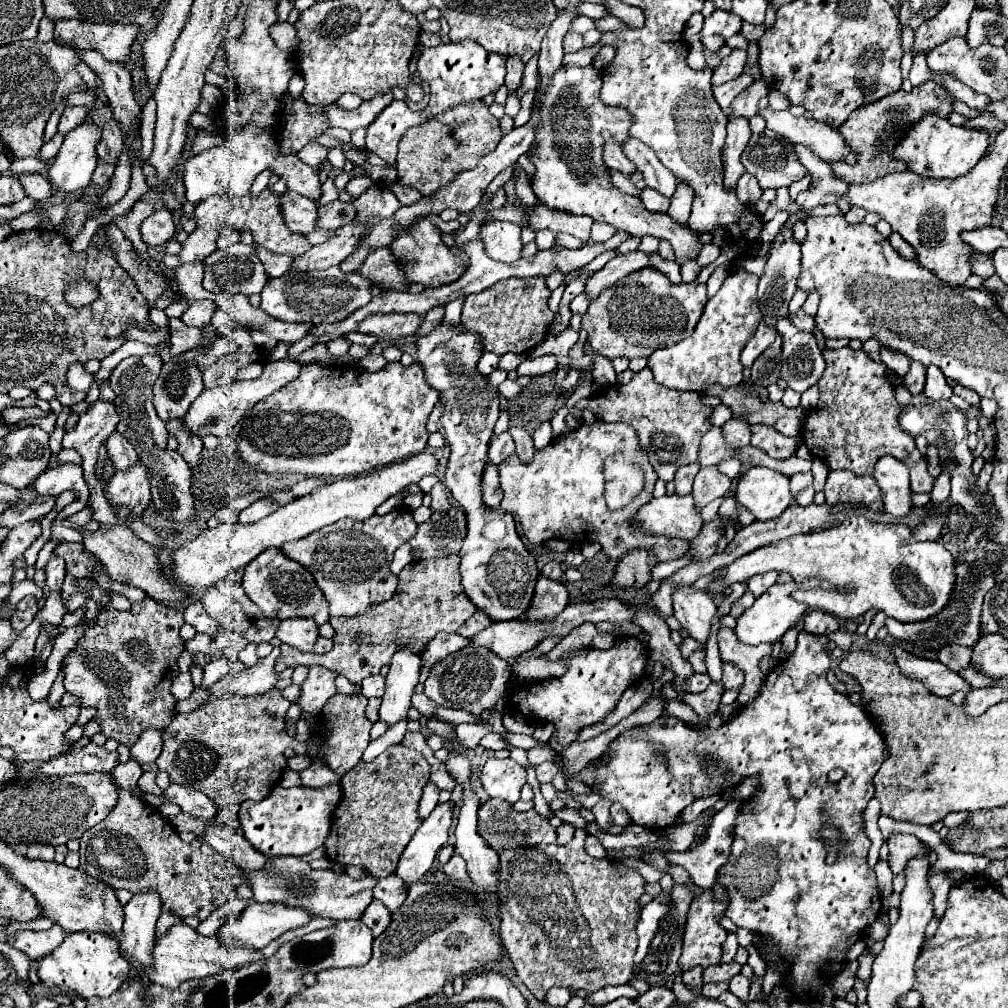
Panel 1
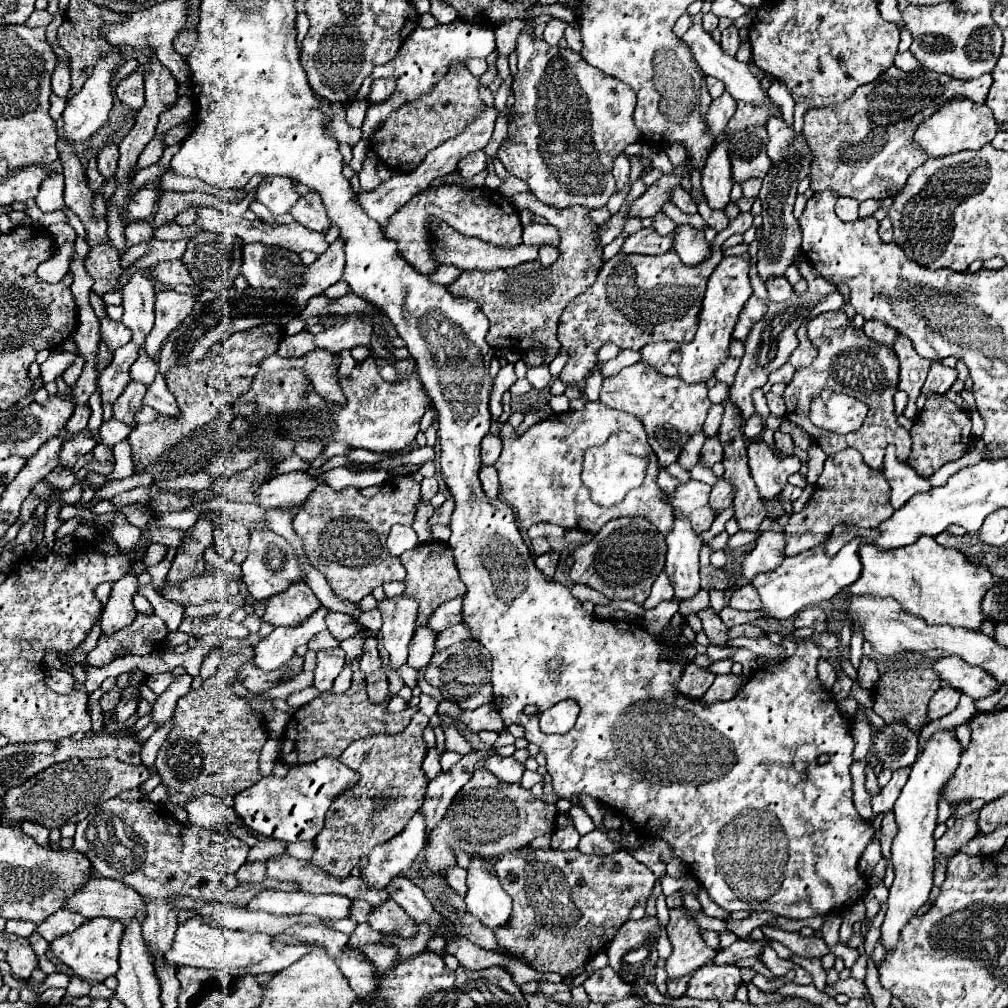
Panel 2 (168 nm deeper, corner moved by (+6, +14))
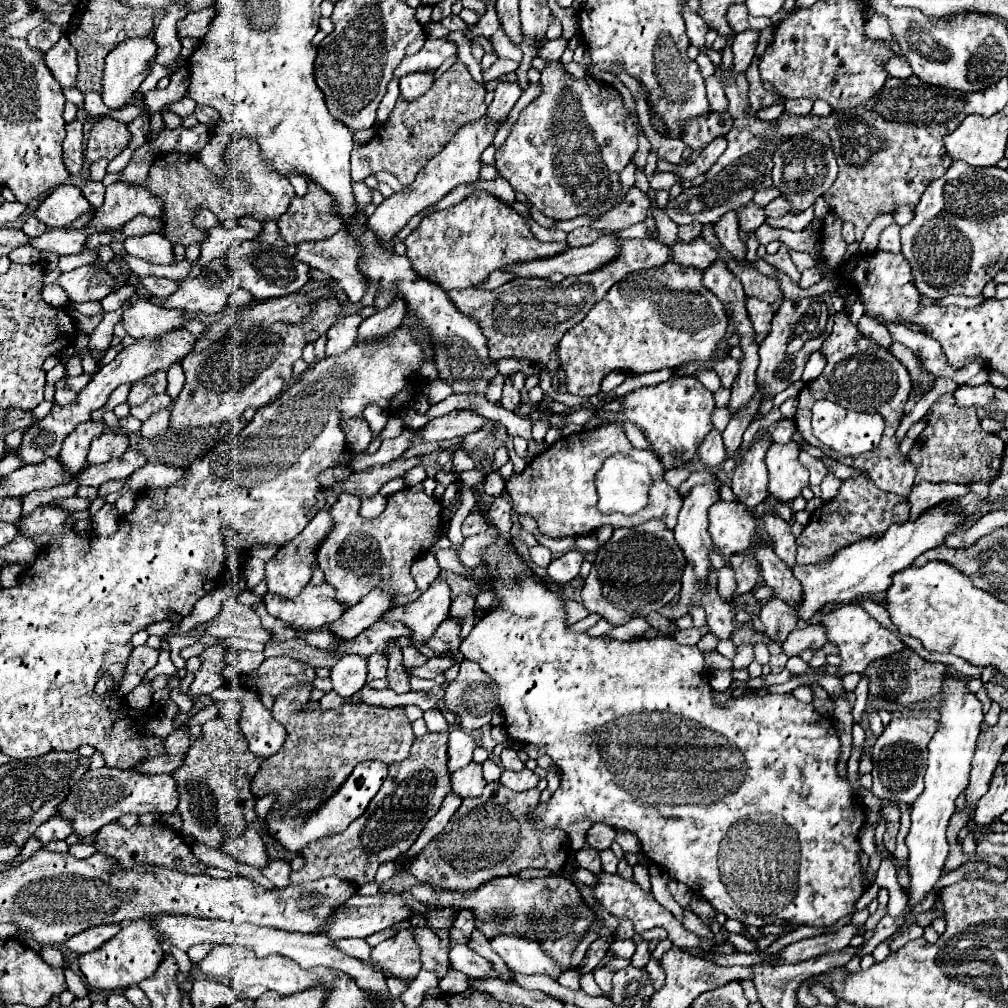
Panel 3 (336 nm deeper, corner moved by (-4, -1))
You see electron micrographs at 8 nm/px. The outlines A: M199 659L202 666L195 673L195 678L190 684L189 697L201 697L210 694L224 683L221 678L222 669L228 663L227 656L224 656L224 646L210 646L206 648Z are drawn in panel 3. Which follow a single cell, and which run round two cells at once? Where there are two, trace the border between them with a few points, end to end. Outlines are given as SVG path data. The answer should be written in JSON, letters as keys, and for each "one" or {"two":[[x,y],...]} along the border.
{"A":"one"}

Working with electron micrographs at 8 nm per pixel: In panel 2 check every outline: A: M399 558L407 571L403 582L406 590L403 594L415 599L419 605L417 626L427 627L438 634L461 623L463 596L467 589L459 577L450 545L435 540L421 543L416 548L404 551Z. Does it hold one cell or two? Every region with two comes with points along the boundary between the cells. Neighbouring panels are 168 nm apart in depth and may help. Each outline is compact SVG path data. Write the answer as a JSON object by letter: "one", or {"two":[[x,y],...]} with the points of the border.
{"A":{"two":[[462,597],[456,596],[445,600],[422,625]]}}

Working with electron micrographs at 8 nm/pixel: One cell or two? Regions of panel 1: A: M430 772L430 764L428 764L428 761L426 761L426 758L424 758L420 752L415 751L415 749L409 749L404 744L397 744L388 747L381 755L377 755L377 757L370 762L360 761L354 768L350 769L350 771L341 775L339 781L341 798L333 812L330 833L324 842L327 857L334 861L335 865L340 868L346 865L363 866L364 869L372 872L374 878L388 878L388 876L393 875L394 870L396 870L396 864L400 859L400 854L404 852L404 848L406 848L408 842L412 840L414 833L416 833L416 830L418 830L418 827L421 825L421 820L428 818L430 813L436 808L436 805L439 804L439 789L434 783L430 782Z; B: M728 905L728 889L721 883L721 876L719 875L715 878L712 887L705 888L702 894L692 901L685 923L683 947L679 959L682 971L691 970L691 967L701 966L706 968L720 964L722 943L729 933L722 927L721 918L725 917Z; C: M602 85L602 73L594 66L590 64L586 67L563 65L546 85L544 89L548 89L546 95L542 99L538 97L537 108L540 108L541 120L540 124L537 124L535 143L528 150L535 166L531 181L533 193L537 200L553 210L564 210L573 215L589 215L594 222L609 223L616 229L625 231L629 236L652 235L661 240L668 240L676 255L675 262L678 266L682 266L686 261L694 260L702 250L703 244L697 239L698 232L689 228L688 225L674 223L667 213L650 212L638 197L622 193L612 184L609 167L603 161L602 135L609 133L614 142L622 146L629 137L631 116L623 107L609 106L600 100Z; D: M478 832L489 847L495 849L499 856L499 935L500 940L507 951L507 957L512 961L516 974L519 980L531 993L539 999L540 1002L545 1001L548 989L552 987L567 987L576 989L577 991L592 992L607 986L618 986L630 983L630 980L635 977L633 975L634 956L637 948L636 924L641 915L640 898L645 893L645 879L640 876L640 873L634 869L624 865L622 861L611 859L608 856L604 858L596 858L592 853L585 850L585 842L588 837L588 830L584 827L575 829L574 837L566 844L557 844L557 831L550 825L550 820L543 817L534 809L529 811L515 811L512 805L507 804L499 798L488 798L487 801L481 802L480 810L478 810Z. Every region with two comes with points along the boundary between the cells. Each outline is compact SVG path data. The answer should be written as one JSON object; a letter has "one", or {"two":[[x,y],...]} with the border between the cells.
{"A":{"two":[[429,782],[422,788],[422,794],[417,805],[416,811],[420,820]]},"B":"one","C":"one","D":{"two":[[555,842],[540,842],[531,846],[515,846],[498,852]]}}

